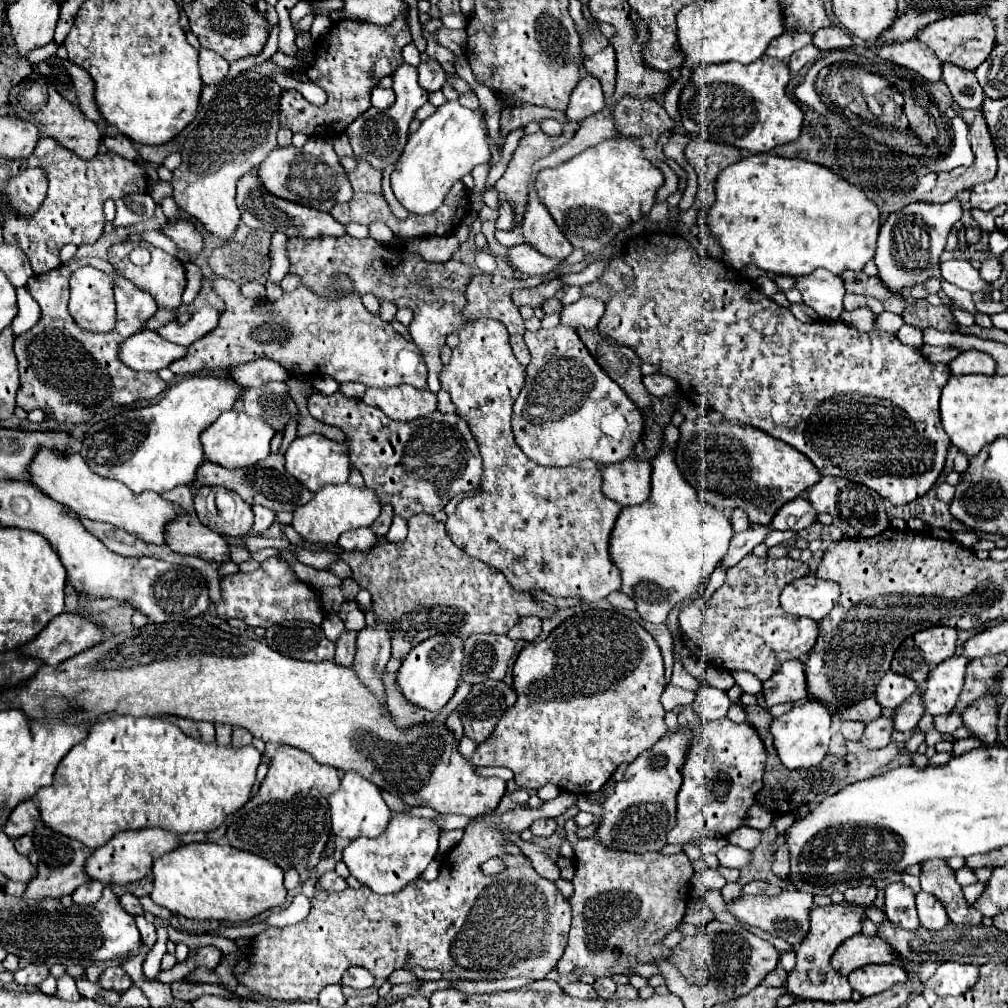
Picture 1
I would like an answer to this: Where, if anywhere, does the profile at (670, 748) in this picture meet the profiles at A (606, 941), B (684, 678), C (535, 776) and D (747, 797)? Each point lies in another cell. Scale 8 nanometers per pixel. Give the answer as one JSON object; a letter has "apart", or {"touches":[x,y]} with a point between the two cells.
{"A":{"touches":[621,852]},"B":"apart","C":{"touches":[647,750]},"D":{"touches":[680,786]}}

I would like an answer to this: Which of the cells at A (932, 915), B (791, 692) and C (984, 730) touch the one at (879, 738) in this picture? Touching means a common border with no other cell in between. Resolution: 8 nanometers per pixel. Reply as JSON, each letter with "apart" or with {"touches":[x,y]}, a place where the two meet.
{"A":"apart","B":"apart","C":"apart"}

